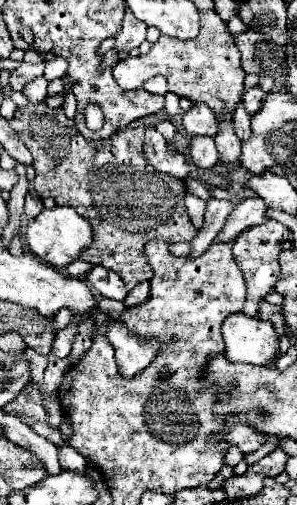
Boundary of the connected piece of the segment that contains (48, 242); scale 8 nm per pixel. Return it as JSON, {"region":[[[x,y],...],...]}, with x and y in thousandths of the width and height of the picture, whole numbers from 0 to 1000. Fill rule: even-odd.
{"region":[[[189,410],[189,414],[141,414],[141,422],[81,450],[74,469],[108,505],[168,521],[175,529],[215,529],[249,513],[263,513],[263,501],[303,485],[310,453],[303,442],[283,430],[269,430],[242,410]]]}

